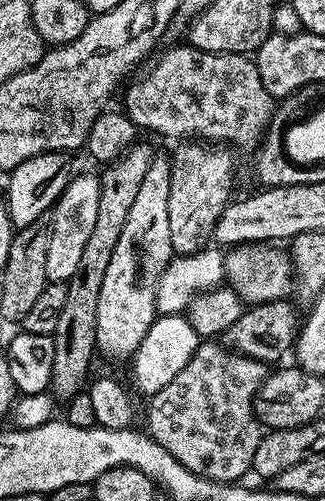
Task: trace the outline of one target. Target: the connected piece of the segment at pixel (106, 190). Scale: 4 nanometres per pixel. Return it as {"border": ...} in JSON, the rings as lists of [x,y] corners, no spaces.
{"border":[[[142,140],[127,147],[122,157],[104,165],[99,174],[99,199],[97,200],[97,220],[93,223],[93,232],[81,256],[81,264],[77,264],[77,272],[73,272],[67,284],[65,308],[61,311],[61,321],[53,335],[53,376],[49,387],[56,399],[70,400],[80,393],[88,381],[87,369],[91,366],[91,357],[96,357],[97,343],[97,296],[101,293],[101,280],[105,277],[105,268],[109,268],[109,260],[113,257],[113,248],[117,248],[117,240],[121,230],[125,228],[125,220],[141,188],[141,180],[145,180],[145,172],[149,172],[149,164],[153,151]]]}

